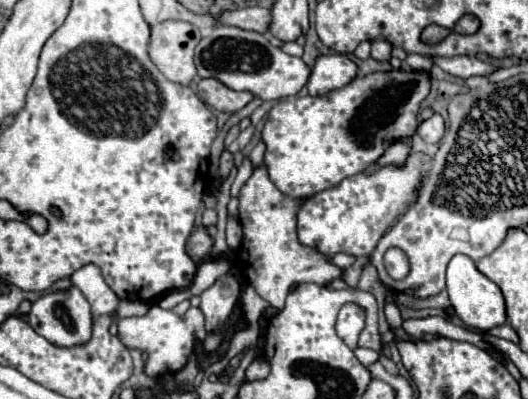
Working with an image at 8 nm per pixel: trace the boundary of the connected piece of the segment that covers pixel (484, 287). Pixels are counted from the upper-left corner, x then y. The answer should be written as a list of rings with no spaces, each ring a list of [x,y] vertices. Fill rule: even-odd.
[[[455,254],[447,266],[447,292],[449,292],[449,300],[451,300],[455,314],[461,318],[461,322],[467,328],[487,332],[493,326],[499,326],[507,320],[505,300],[503,300],[499,286],[491,282],[485,274],[481,274],[475,262],[465,254]]]

